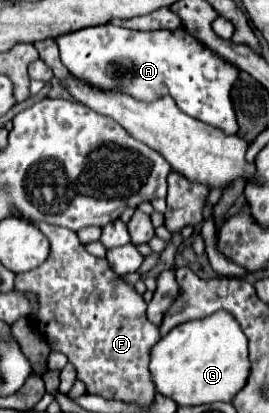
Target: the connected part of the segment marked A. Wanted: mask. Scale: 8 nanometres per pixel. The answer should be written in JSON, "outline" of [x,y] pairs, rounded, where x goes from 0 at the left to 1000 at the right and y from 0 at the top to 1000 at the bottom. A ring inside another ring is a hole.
{"outline":[[[379,58],[216,87],[208,102],[245,169],[372,223],[461,223],[520,247],[639,232],[684,276],[818,310],[840,324],[885,315],[855,237],[855,218],[892,179],[885,160],[788,126],[766,107],[721,97],[721,87],[677,68],[513,77]]]}

